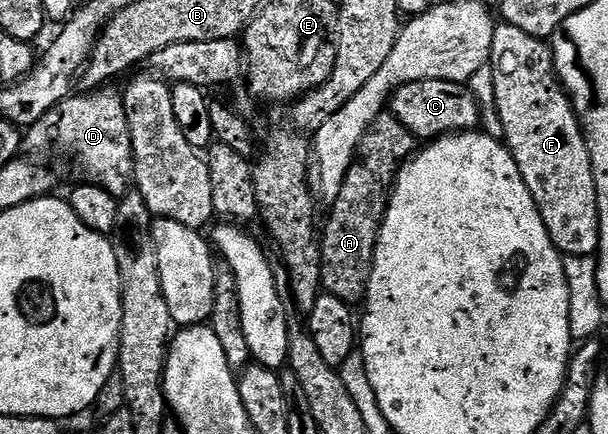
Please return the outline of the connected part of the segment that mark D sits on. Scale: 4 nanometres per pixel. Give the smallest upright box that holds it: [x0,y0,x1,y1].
[22,91,134,199]

